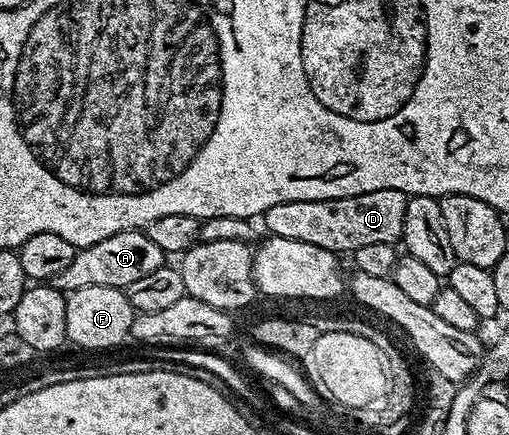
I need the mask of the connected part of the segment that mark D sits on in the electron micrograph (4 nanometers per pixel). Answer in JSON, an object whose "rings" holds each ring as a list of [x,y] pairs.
{"rings":[[[395,189],[368,191],[364,195],[348,195],[319,201],[276,203],[265,213],[266,233],[283,239],[296,239],[313,246],[327,248],[335,254],[349,254],[368,243],[401,242],[407,194]]]}

